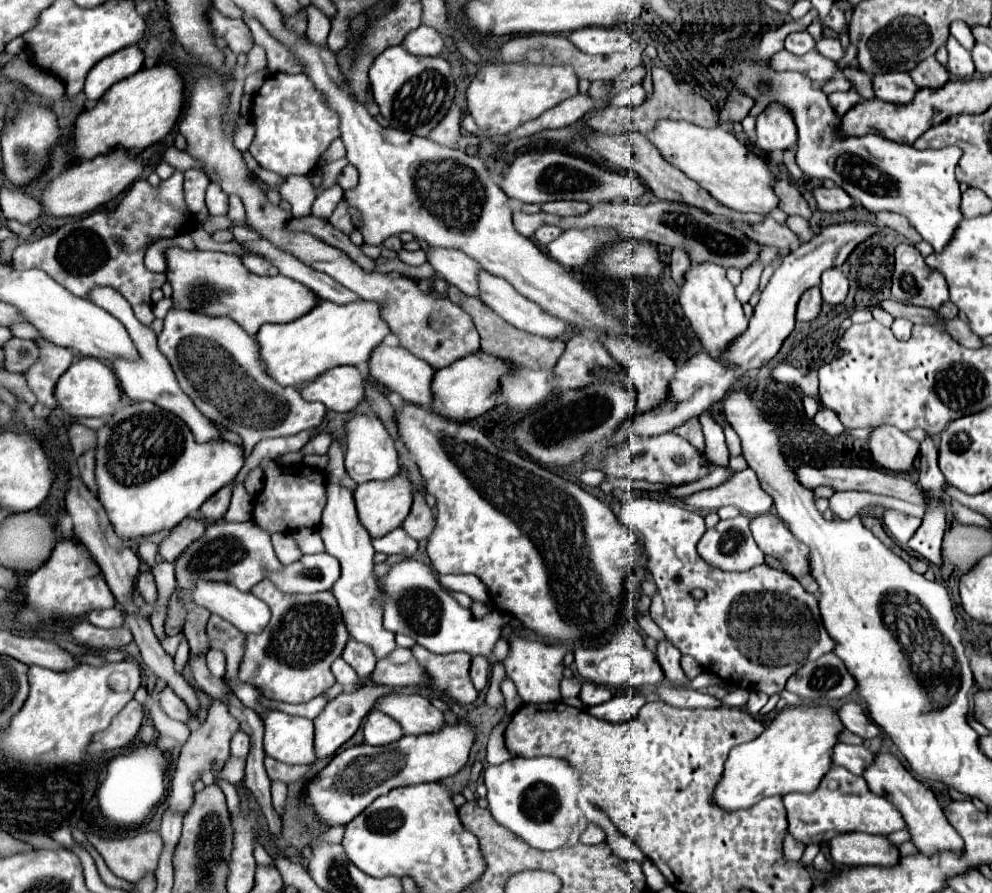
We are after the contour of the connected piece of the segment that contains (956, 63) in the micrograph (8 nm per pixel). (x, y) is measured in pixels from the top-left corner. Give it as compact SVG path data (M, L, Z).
M954 36L948 38L946 42L946 48L948 48L948 70L954 78L972 78L976 68L972 64L972 56L968 50L964 50L956 40Z

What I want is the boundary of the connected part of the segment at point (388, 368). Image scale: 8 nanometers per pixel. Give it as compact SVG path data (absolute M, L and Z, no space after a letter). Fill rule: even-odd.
M380 344L380 346L376 346L372 350L372 354L370 354L366 364L368 364L368 376L374 382L382 384L390 392L398 392L410 404L418 404L422 408L430 406L430 398L432 398L430 380L434 376L434 368L430 364L426 364L424 360L420 360L418 356L414 356L412 352L408 352L406 348L400 348L400 346L392 348L392 346Z

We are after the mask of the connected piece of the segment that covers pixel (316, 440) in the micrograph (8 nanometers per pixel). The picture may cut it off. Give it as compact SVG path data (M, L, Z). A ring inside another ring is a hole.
M320 432L320 434L316 434L316 436L314 436L314 438L300 450L300 452L302 452L304 456L308 456L308 454L326 454L330 442L332 442L330 434Z

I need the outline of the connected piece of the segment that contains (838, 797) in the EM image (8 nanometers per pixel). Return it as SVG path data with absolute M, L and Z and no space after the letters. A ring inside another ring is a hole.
M832 766L828 776L822 778L820 786L810 794L786 794L782 798L788 814L788 834L802 844L822 844L830 842L838 834L846 832L866 832L888 836L892 832L904 830L906 822L900 810L886 798L876 796L862 776L848 772L842 766Z

